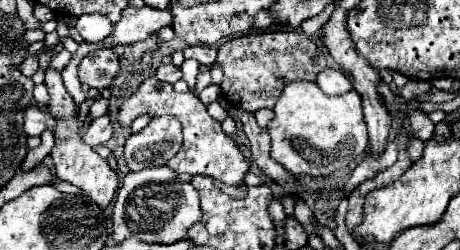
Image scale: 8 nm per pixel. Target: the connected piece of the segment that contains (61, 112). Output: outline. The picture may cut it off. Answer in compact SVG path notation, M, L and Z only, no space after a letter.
M48 66L44 70L44 84L48 86L48 92L50 92L50 114L54 114L58 118L58 130L54 132L56 146L50 152L50 156L54 160L54 172L56 172L56 176L60 180L64 180L64 182L80 186L98 206L108 206L110 200L114 198L116 188L118 188L118 176L116 176L116 172L108 166L108 162L104 158L100 158L96 154L94 148L82 144L82 140L78 136L78 122L74 118L76 104L74 104L72 96L68 94L68 90L64 88L60 72Z

